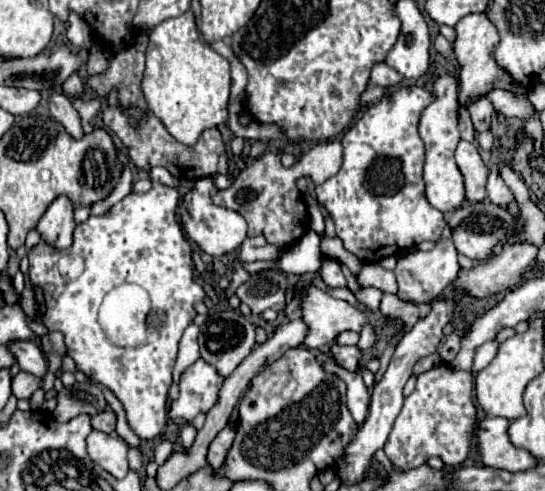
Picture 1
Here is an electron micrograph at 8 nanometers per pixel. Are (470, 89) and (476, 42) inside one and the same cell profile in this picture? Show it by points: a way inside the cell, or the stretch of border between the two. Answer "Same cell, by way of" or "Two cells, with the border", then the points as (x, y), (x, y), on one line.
Same cell, by way of (476, 66)

